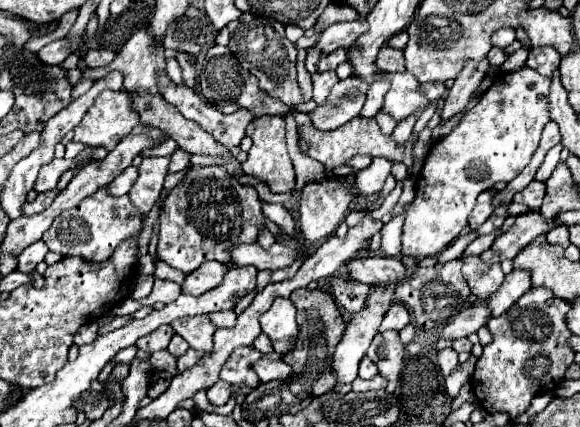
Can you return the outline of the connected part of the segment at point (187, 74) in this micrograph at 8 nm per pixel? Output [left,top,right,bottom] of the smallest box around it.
[176,52,196,90]

